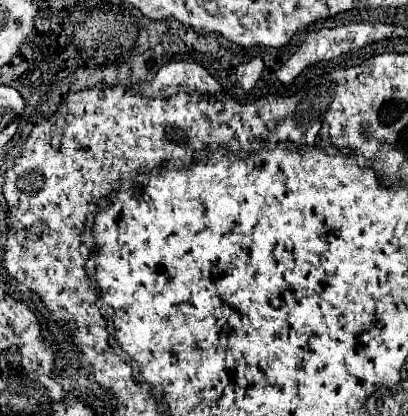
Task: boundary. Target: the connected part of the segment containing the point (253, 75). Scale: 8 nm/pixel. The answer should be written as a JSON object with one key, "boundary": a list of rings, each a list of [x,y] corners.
{"boundary":[[[255,57],[255,59],[241,63],[237,67],[237,79],[245,91],[253,89],[253,85],[261,77],[261,71],[263,71],[263,59],[261,57]]]}

